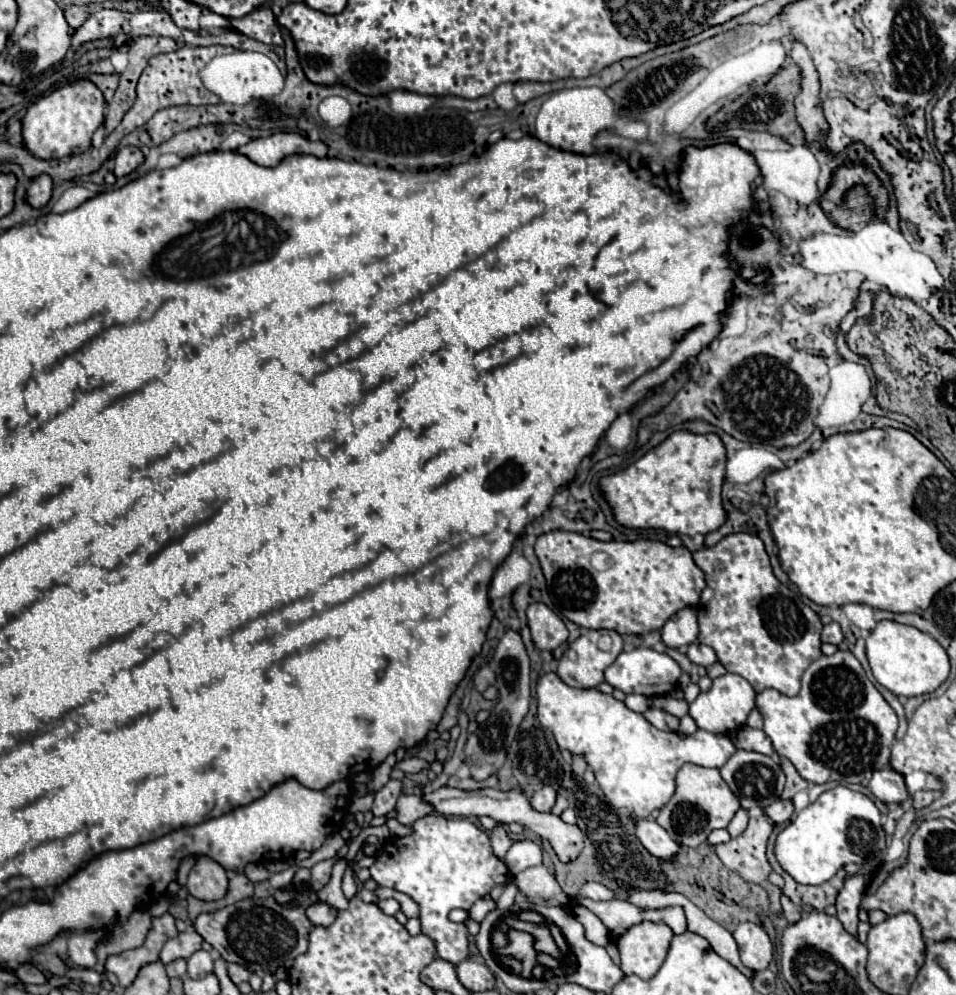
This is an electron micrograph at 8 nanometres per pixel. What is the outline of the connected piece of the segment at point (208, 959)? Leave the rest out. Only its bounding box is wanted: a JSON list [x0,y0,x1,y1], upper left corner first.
[187,951,213,979]

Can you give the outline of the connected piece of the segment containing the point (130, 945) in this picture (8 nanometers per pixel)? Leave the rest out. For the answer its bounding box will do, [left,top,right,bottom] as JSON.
[97,909,151,963]

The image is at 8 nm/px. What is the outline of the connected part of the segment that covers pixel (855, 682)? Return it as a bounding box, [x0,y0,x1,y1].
[757,651,897,785]

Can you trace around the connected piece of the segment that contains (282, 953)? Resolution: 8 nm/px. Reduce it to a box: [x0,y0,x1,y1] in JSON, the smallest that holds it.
[193,889,317,973]

